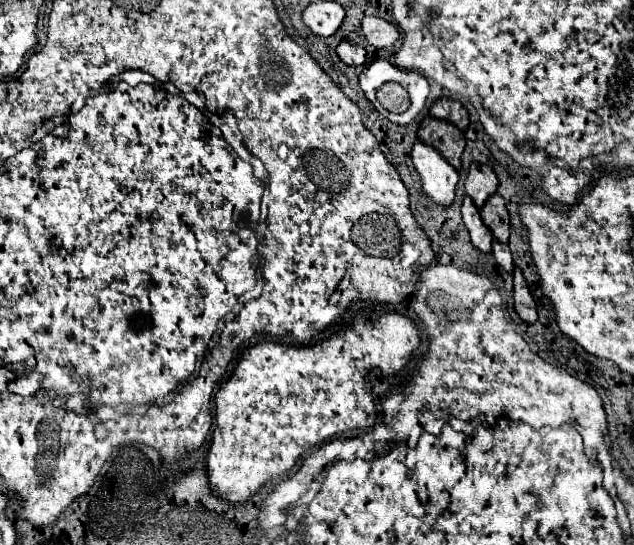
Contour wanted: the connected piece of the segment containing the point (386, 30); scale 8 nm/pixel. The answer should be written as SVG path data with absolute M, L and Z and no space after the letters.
M365 16L363 18L363 36L369 44L377 48L391 48L395 40L399 38L399 30L395 24L377 18L377 16Z

